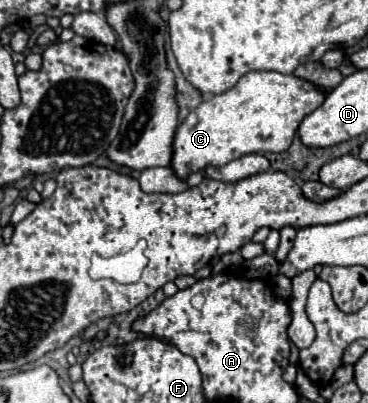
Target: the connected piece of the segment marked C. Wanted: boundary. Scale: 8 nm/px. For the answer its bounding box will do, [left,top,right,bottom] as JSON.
[171,70,327,180]

